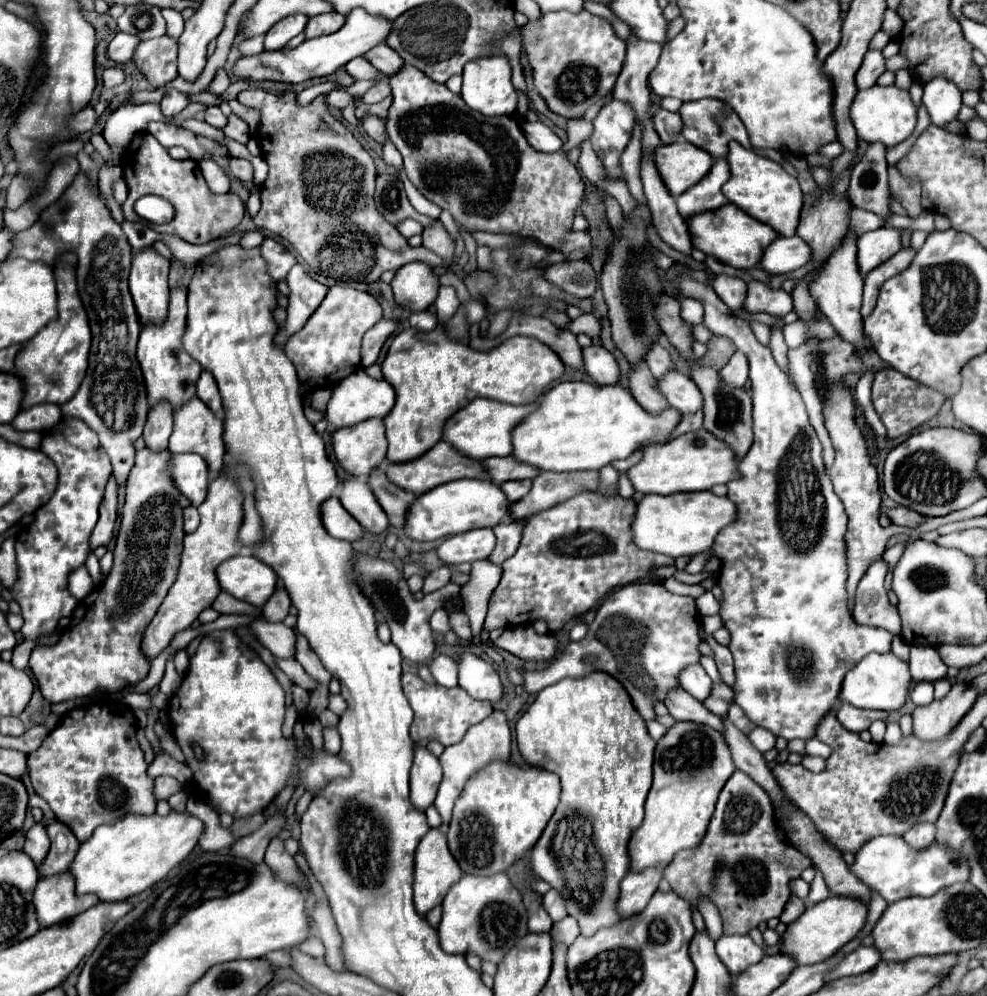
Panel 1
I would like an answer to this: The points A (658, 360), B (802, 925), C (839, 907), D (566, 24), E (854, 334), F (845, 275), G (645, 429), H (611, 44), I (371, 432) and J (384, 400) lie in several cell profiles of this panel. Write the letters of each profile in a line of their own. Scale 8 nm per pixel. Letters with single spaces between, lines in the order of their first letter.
A
B C
D H
E F
G
I
J

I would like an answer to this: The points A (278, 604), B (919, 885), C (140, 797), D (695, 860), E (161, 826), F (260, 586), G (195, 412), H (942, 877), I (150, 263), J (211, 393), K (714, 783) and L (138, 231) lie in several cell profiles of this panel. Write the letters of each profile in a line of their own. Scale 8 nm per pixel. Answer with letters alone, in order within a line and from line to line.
A
B H
C
D
E
F
G
I
J
K
L

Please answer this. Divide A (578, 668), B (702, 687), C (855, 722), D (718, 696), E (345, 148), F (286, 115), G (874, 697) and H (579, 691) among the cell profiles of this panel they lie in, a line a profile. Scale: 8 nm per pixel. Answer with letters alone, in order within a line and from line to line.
A
B
C
D
E F
G
H

